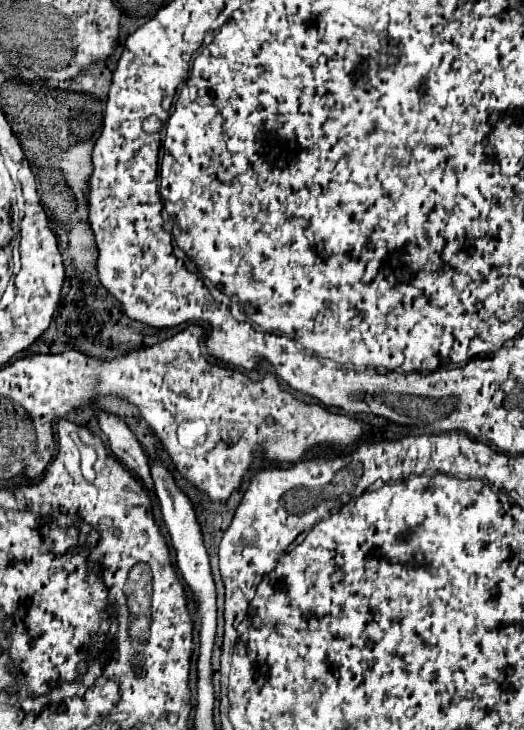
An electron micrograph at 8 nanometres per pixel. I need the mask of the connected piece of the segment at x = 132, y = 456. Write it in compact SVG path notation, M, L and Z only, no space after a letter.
M98 411L96 419L98 419L100 429L108 437L110 449L114 451L114 455L118 459L122 459L142 479L142 483L146 485L148 491L154 491L152 479L150 479L150 469L148 469L148 459L146 459L138 439L134 437L134 433L126 427L126 423L118 415L112 415L108 411Z

